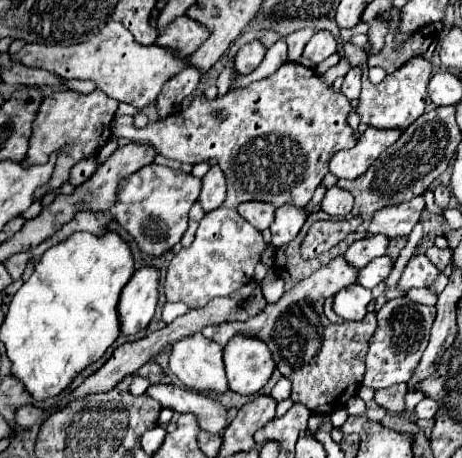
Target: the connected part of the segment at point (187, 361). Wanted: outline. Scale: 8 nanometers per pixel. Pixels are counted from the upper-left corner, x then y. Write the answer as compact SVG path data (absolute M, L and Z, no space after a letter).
M193 333L185 339L179 339L171 347L169 355L169 369L189 387L199 393L209 393L209 395L219 395L225 393L227 381L225 381L225 369L223 369L223 349L215 341L205 339L201 333Z

